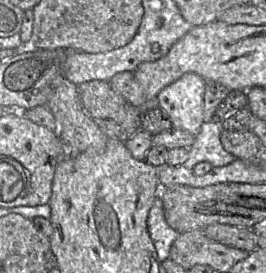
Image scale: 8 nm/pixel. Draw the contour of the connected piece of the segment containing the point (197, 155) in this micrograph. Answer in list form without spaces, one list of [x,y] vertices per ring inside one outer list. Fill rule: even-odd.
[[[204,122],[189,148],[188,159],[182,165],[192,171],[199,162],[208,162],[212,167],[223,167],[236,160],[233,155],[225,151],[220,142],[222,130],[220,122]]]

